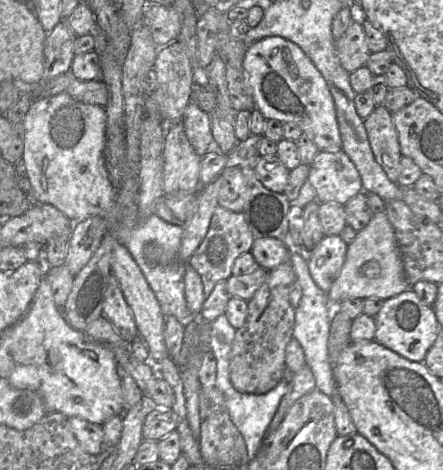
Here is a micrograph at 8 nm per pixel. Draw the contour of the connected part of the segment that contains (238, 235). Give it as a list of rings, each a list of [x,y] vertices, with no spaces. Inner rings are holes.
[[[221,206],[215,208],[206,236],[186,263],[200,275],[205,299],[218,282],[226,281],[232,275],[234,261],[243,253],[250,252],[254,239],[243,213]]]

